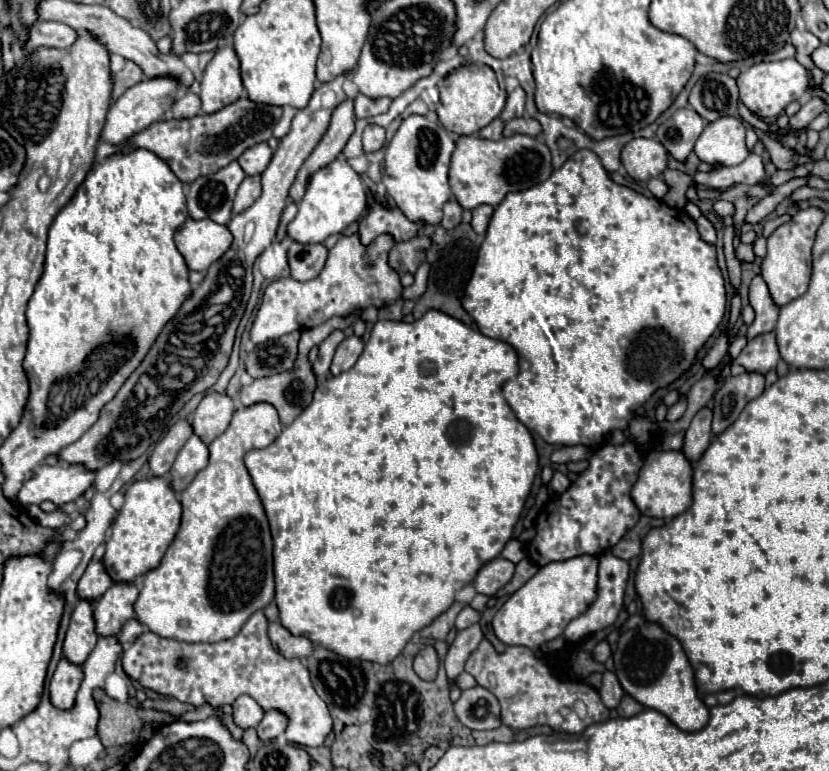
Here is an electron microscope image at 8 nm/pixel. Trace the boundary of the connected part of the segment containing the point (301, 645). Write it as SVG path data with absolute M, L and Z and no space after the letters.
M279 622L269 624L269 640L285 658L307 658L313 652L313 644L307 638L289 634Z

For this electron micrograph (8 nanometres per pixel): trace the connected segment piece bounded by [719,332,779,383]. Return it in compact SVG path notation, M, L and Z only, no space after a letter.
M773 332L759 334L747 342L747 346L741 350L737 358L733 358L731 364L726 366L719 376L719 382L723 382L729 375L733 364L745 366L749 372L763 372L767 374L773 370L779 362L779 348L777 348L777 338Z

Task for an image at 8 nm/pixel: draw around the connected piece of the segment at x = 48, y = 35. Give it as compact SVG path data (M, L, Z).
M35 22L31 28L31 38L27 42L27 48L59 48L59 50L69 50L77 40L77 32L63 24L63 22Z

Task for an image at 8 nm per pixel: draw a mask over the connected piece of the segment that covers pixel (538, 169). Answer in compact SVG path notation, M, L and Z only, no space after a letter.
M515 134L499 140L481 140L477 136L463 136L457 140L457 148L451 158L449 168L449 184L457 202L465 210L473 210L481 204L497 206L509 192L531 188L547 176L551 176L551 152L545 142L527 136Z

